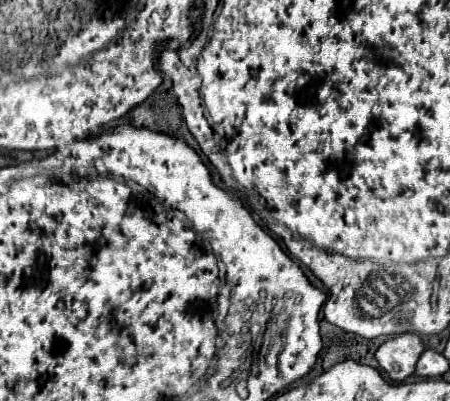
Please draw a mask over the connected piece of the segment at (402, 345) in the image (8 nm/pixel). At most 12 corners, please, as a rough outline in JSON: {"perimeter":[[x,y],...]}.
{"perimeter":[[405,333],[385,341],[375,357],[395,383],[413,375],[421,339]]}

